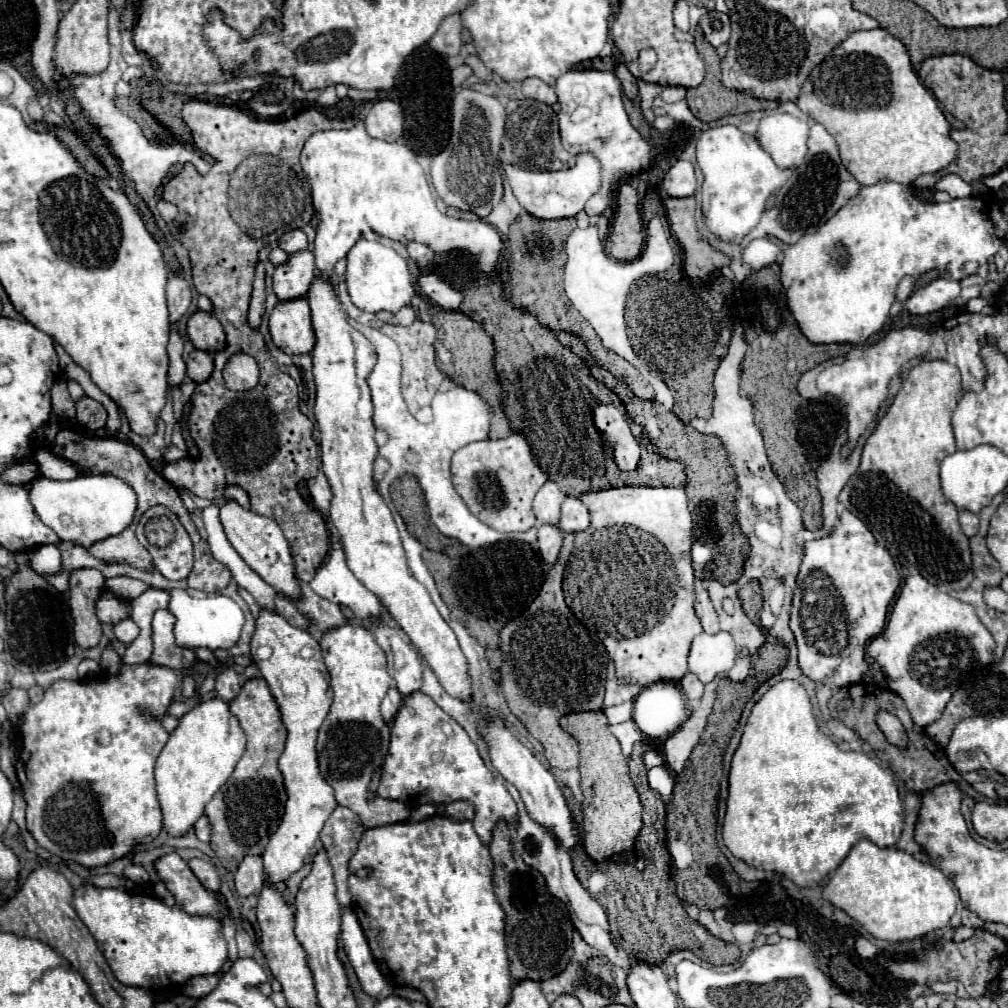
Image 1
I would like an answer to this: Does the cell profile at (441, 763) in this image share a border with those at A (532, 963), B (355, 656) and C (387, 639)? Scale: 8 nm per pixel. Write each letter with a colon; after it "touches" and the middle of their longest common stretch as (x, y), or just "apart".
A: touches (495, 827)
B: touches (394, 800)
C: touches (411, 693)

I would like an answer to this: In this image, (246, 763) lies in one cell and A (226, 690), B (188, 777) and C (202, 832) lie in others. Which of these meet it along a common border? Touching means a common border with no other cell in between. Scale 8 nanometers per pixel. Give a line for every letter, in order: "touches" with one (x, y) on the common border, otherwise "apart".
A: touches (237, 694)
B: touches (237, 761)
C: touches (210, 826)

